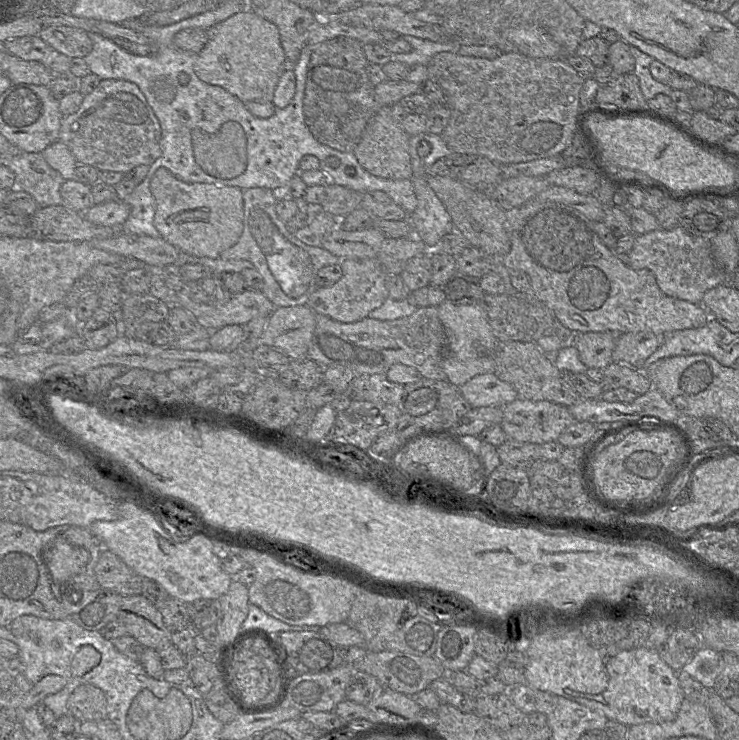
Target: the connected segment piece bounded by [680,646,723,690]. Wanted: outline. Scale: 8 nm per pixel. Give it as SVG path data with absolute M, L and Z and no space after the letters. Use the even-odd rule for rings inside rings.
M704 646L680 672L692 677L704 687L714 690L716 679L723 671L721 653Z

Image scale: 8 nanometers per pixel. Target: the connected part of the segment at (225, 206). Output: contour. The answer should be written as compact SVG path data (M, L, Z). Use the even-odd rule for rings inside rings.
M160 168L151 180L150 190L156 202L154 225L161 237L180 252L219 258L243 233L243 190L238 187L187 183L177 179L168 169Z

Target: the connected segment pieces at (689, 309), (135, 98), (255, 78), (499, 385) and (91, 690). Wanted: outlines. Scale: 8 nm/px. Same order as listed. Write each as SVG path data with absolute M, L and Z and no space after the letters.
M530 200L506 212L506 230L511 249L501 258L501 262L510 271L526 273L532 294L573 332L671 334L677 330L700 328L708 322L711 316L702 303L694 304L666 295L660 290L655 275L650 270L633 269L617 258L595 232L594 223L569 206Z
M106 79L85 95L79 109L63 116L57 141L63 142L78 164L87 164L100 171L128 173L140 165L152 165L162 154L160 123L140 88L127 80Z
M244 10L208 29L208 42L198 53L195 73L201 81L225 89L243 103L270 103L279 78L288 67L276 25L251 10Z
M494 373L477 375L460 389L472 407L505 406L518 398L515 388Z
M91 684L75 688L67 700L68 714L78 721L99 722L107 718L107 700L104 692Z

